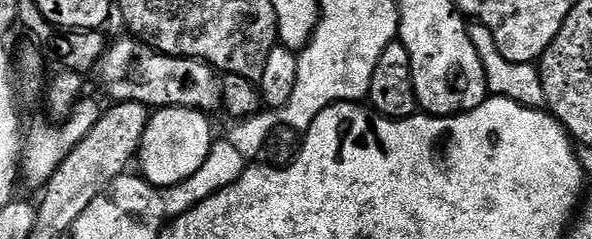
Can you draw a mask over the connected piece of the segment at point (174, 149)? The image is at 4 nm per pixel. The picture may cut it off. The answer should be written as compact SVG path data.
M161 107L152 114L139 146L137 167L153 187L172 187L197 173L209 157L213 142L211 123L206 114L192 107Z

